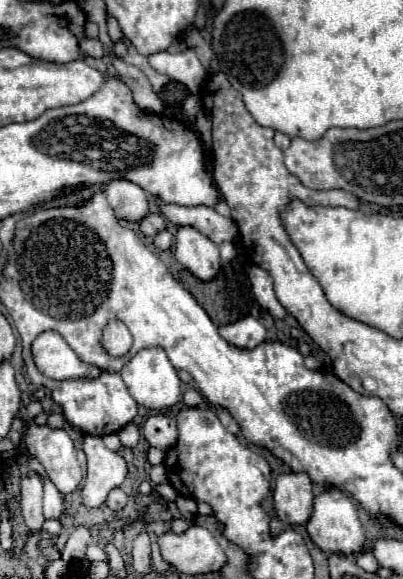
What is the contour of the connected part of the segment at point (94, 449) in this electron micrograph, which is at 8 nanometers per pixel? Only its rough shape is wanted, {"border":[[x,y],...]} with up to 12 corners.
{"border":[[87,434],[87,476],[81,498],[87,508],[105,502],[127,476],[119,452]]}

